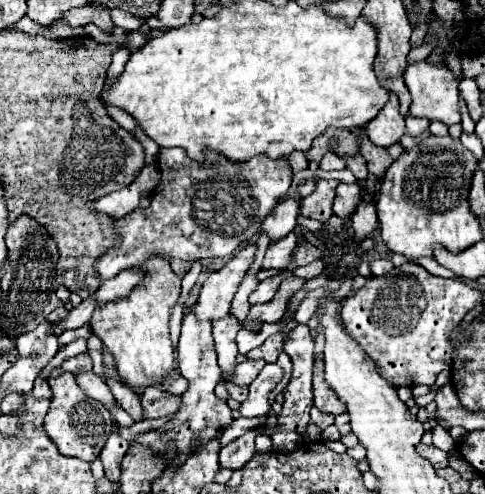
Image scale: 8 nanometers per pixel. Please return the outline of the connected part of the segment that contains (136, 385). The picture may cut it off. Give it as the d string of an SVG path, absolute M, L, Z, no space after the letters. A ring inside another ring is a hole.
M154 256L142 264L142 270L146 272L146 278L130 296L94 310L90 320L90 328L116 362L120 382L134 388L136 394L142 394L152 384L162 384L176 368L176 352L168 324L172 308L180 298L180 276L172 272L168 260Z

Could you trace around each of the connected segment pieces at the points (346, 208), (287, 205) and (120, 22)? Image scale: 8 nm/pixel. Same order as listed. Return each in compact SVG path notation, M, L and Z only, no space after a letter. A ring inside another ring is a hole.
M340 184L336 188L334 198L334 214L338 218L348 218L360 202L360 186L358 184Z
M284 198L272 214L264 220L262 232L270 238L270 242L278 242L280 238L288 236L296 228L296 216L298 216L298 202L292 198Z
M118 8L111 10L111 18L115 26L122 27L126 30L138 29L146 22L146 19L136 17Z

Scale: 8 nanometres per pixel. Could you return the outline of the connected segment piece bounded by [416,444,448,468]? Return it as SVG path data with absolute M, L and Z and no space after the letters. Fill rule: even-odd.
M422 444L422 446L416 446L416 450L418 450L418 454L420 454L422 458L428 458L428 460L432 462L432 466L436 466L436 468L448 466L448 454L442 452L442 450L438 450L436 446L426 446L426 444Z

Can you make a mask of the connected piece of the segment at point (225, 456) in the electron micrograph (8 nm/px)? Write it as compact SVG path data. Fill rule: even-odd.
M250 430L244 436L236 438L236 442L230 442L230 446L220 450L220 466L222 468L242 468L252 456L254 456L254 438L258 436L258 430Z

